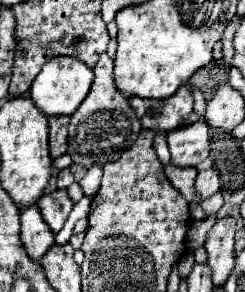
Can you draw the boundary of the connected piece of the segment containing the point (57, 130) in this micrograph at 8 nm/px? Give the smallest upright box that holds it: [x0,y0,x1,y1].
[48,115,70,157]

